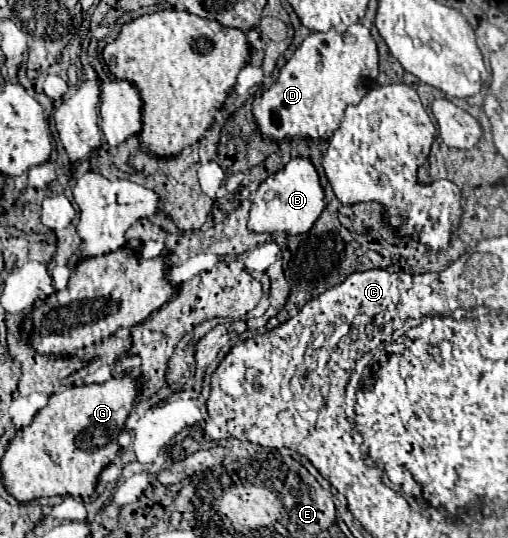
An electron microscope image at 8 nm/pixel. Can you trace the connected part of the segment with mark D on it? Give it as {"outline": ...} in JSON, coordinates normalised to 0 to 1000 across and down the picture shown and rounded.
{"outline":[[[695,43],[683,58],[663,61],[659,54],[644,61],[612,61],[577,99],[577,106],[553,128],[545,151],[514,177],[514,184],[498,188],[498,214],[506,236],[518,255],[553,262],[561,255],[608,255],[608,258],[636,258],[663,240],[683,195],[699,195],[719,180],[719,173],[738,158],[742,147],[742,84],[730,69],[726,54],[715,43]]]}

